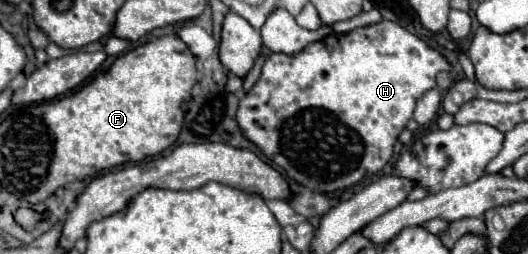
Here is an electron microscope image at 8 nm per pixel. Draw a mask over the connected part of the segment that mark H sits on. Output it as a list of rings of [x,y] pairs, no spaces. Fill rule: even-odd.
[[[380,20],[376,24],[370,24],[370,26],[362,26],[362,28],[356,28],[348,34],[328,34],[324,36],[322,40],[318,42],[312,42],[310,46],[306,46],[302,52],[294,54],[294,56],[288,56],[288,54],[270,54],[262,66],[262,74],[256,82],[256,86],[240,98],[240,106],[238,106],[238,112],[236,112],[236,122],[238,122],[238,128],[242,132],[242,136],[250,142],[254,142],[258,146],[258,150],[268,158],[268,160],[274,160],[274,164],[278,164],[286,176],[290,180],[294,180],[296,184],[302,184],[306,188],[310,188],[312,192],[322,192],[322,194],[332,194],[336,190],[344,190],[344,188],[350,188],[354,184],[358,184],[360,180],[368,178],[368,176],[374,176],[376,172],[380,172],[388,160],[392,158],[392,146],[394,142],[398,140],[398,136],[402,134],[402,130],[406,128],[406,122],[412,118],[412,112],[414,112],[414,106],[416,106],[416,100],[426,92],[430,90],[432,86],[436,86],[436,74],[438,72],[448,72],[450,70],[450,64],[434,50],[430,48],[426,42],[422,42],[418,36],[410,34],[406,28],[402,28],[400,24],[392,22],[392,20]]]

